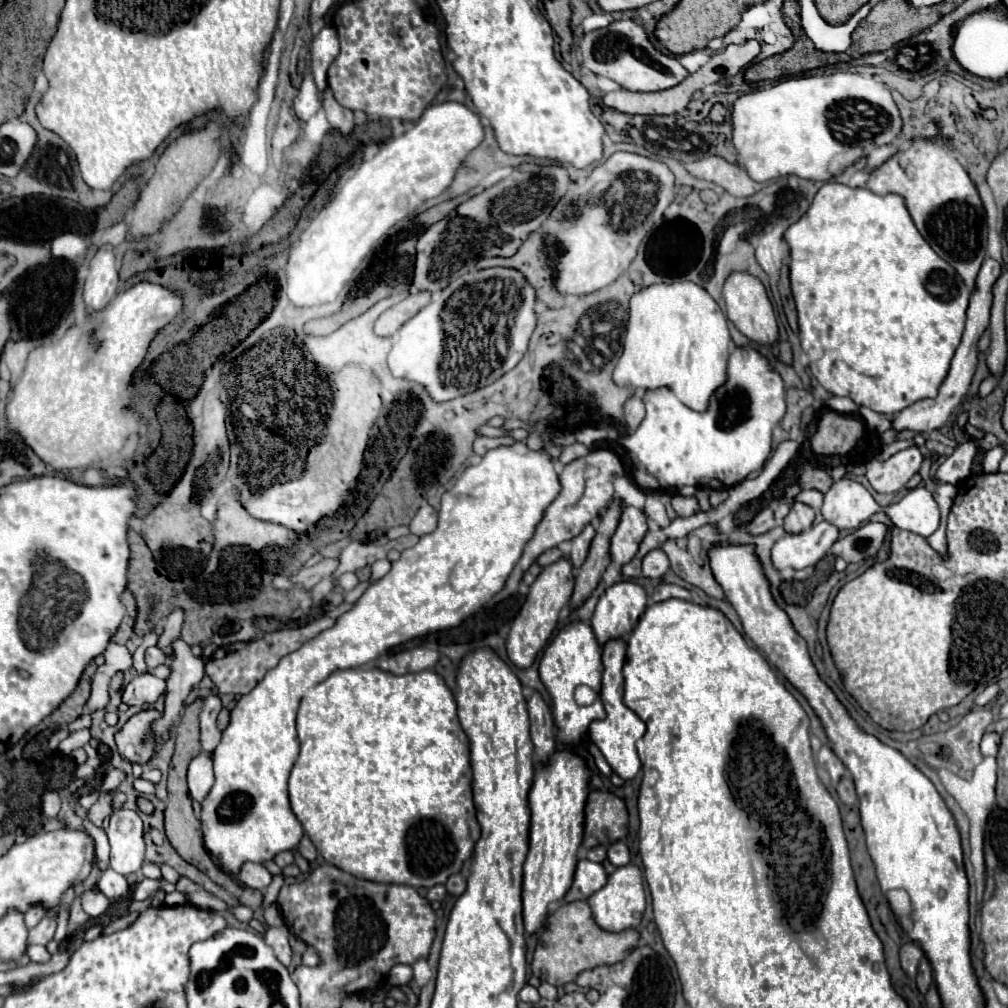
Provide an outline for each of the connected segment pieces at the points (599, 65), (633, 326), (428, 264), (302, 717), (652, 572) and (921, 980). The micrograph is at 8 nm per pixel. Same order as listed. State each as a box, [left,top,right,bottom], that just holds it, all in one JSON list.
[[580,18,688,92],[614,282,728,412],[414,164,570,292],[290,668,480,888],[642,550,670,580],[916,956,932,994]]

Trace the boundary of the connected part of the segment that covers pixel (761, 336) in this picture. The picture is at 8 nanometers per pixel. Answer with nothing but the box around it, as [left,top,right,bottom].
[724,272,778,348]

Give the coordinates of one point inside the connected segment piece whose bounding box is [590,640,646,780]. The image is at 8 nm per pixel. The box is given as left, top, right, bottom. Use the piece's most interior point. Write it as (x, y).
(616, 735)

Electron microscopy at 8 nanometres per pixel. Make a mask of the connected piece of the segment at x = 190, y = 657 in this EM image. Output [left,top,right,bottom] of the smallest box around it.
[152,640,204,746]

